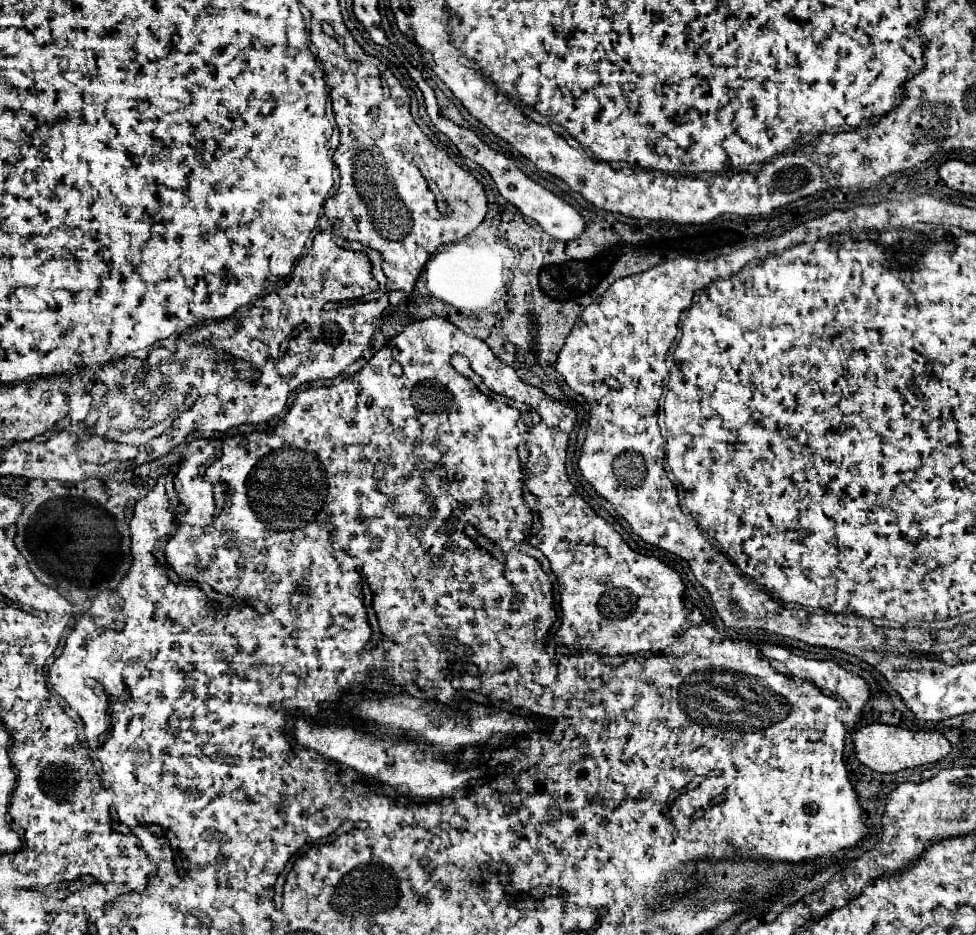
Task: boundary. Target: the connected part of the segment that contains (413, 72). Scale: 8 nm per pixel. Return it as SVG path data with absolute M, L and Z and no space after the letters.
M405 61L405 67L412 80L416 83L417 87L423 91L423 97L425 97L425 107L427 107L427 115L431 119L431 123L445 135L451 139L451 143L459 149L459 153L475 163L479 163L485 171L491 173L493 181L497 183L497 191L511 203L515 205L525 217L537 221L549 235L553 235L555 239L559 241L569 241L569 239L577 239L577 235L581 235L581 231L585 229L585 219L569 205L565 203L561 197L553 195L551 191L547 191L545 187L541 187L539 183L535 183L533 179L529 179L525 173L521 173L515 163L511 159L507 159L505 155L501 155L499 151L493 151L489 145L485 145L471 129L465 129L465 127L459 127L455 125L453 121L449 119L443 119L439 109L437 109L437 99L435 99L435 93L431 89L431 85L423 79L421 72L411 65L408 61Z

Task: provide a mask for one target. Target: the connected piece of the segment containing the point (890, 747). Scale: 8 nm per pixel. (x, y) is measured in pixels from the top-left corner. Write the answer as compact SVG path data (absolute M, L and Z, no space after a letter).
M883 723L863 725L859 731L853 733L853 745L855 745L855 757L863 765L879 773L895 773L907 767L935 763L951 751L949 741L939 731L909 731L903 727L893 727Z

